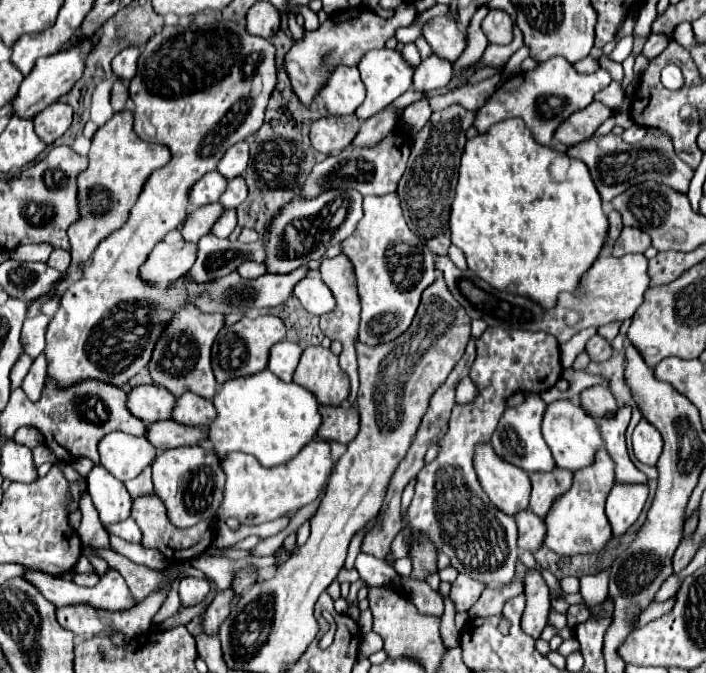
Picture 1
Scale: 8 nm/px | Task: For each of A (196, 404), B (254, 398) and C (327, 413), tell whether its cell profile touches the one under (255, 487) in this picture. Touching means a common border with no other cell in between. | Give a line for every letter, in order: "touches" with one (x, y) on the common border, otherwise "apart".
A: apart
B: touches (269, 466)
C: touches (323, 438)

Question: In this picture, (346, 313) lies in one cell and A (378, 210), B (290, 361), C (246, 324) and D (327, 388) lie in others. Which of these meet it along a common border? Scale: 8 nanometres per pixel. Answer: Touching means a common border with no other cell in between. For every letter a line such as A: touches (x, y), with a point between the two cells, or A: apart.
A: touches (357, 292)
B: apart
C: apart
D: touches (345, 375)

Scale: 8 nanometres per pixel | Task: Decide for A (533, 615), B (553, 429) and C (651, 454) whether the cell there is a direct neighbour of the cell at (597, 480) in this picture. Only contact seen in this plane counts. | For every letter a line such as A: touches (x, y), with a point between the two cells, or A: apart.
A: apart
B: touches (592, 463)
C: apart

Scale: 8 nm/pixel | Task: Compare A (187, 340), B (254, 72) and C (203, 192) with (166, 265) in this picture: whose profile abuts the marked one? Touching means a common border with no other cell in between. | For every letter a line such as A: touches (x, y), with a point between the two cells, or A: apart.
A: apart
B: touches (148, 256)
C: apart

